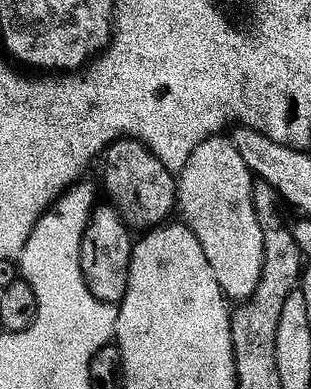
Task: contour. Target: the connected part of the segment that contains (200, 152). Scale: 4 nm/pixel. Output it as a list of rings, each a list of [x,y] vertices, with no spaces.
[[[209,136],[192,147],[192,154],[186,160],[186,164],[179,167],[178,214],[184,217],[181,218],[183,225],[192,230],[198,244],[202,244],[202,252],[206,252],[206,260],[210,260],[214,280],[220,286],[224,297],[233,303],[236,301],[236,304],[243,304],[258,288],[258,280],[262,276],[264,263],[262,228],[258,224],[258,216],[252,199],[254,175],[246,168],[246,160],[242,160],[238,148],[234,148],[231,137],[216,137]]]

